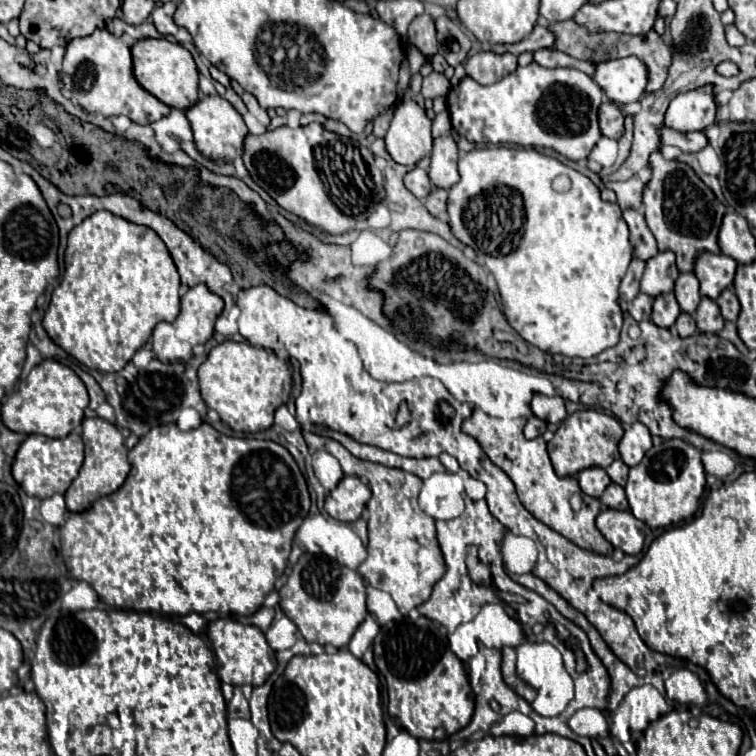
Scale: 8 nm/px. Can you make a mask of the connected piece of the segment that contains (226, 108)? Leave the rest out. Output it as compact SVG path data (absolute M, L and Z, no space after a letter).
M205 96L195 106L191 106L187 110L187 118L193 128L195 146L197 146L197 150L203 152L205 158L215 160L217 164L225 164L225 162L243 154L245 138L247 138L249 130L243 122L241 114L227 100L223 100L219 96Z

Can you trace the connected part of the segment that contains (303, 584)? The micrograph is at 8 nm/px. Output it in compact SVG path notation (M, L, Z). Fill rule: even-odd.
M303 554L293 564L285 586L279 590L279 596L281 610L295 622L303 638L307 642L319 642L321 646L347 646L353 632L367 614L363 578L355 570L349 570L347 566L341 566L337 560L327 556Z

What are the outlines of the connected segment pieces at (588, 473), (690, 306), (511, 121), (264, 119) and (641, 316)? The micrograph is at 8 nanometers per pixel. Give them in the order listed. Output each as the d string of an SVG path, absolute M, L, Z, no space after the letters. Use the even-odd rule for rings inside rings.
M585 468L577 474L577 482L581 486L581 490L587 496L593 498L601 498L601 494L605 492L605 488L611 484L607 472L603 468Z
M681 274L675 282L675 296L677 296L677 302L679 302L679 308L693 316L697 306L699 306L699 282L695 278L695 274Z
M537 62L519 66L513 74L491 86L481 86L465 76L447 94L453 130L469 142L553 148L573 162L587 160L603 136L597 118L601 102L603 90L581 70L543 68Z
M231 82L231 86L233 86L233 90L241 96L241 100L243 100L243 102L245 102L245 106L247 106L247 110L249 110L249 112L251 112L251 114L261 122L261 124L265 124L265 126L267 126L267 124L269 124L269 116L267 116L267 112L259 106L257 98L255 98L253 94L249 94L247 90L243 90L237 82Z
M637 294L635 300L631 302L629 312L631 312L631 316L633 316L637 322L651 320L651 312L653 312L653 298L647 296L647 294Z

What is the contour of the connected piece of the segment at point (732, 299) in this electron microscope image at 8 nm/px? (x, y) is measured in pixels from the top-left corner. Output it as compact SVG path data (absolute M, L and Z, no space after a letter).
M723 290L721 296L717 298L717 304L721 308L721 314L725 320L729 322L737 322L739 314L741 314L741 306L739 306L739 300L735 296L733 290Z

